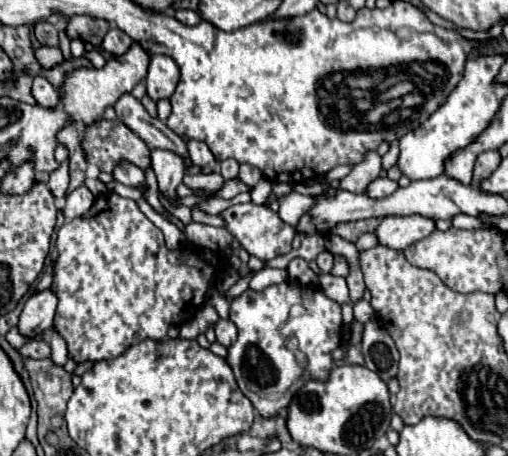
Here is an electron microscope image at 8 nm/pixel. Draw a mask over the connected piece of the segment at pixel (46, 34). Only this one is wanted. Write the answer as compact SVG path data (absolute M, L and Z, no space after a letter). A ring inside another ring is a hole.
M39 21L33 25L35 29L35 37L43 43L43 45L53 45L53 47L59 47L59 37L57 37L57 29L47 23L47 21Z

